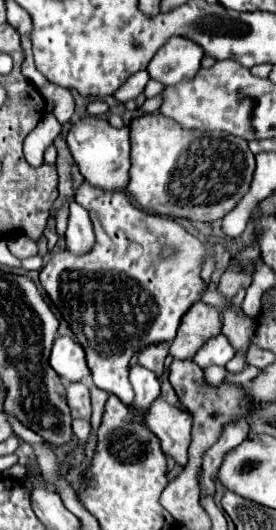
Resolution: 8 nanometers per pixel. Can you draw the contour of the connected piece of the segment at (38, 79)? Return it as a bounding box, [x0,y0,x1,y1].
[21,50,49,88]

